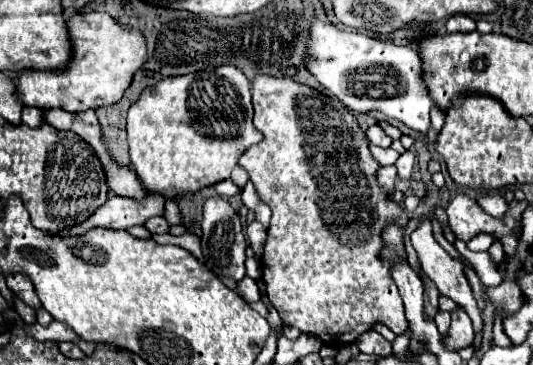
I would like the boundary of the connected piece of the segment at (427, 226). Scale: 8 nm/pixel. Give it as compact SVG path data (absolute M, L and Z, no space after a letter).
M423 218L423 220L419 222L419 226L411 232L411 244L413 244L413 248L415 248L417 256L419 256L419 262L423 264L423 272L427 274L427 278L429 278L431 282L435 282L439 294L449 296L451 300L455 300L459 306L465 308L465 312L467 312L469 318L473 320L473 330L475 330L475 334L483 332L483 318L481 318L481 314L479 314L477 302L475 302L475 298L473 298L473 292L471 292L471 288L469 288L469 284L467 284L465 274L463 274L463 266L461 266L457 260L453 260L453 258L439 246L439 242L437 242L435 236L433 236L433 228L431 228L431 220L429 220L429 218Z

